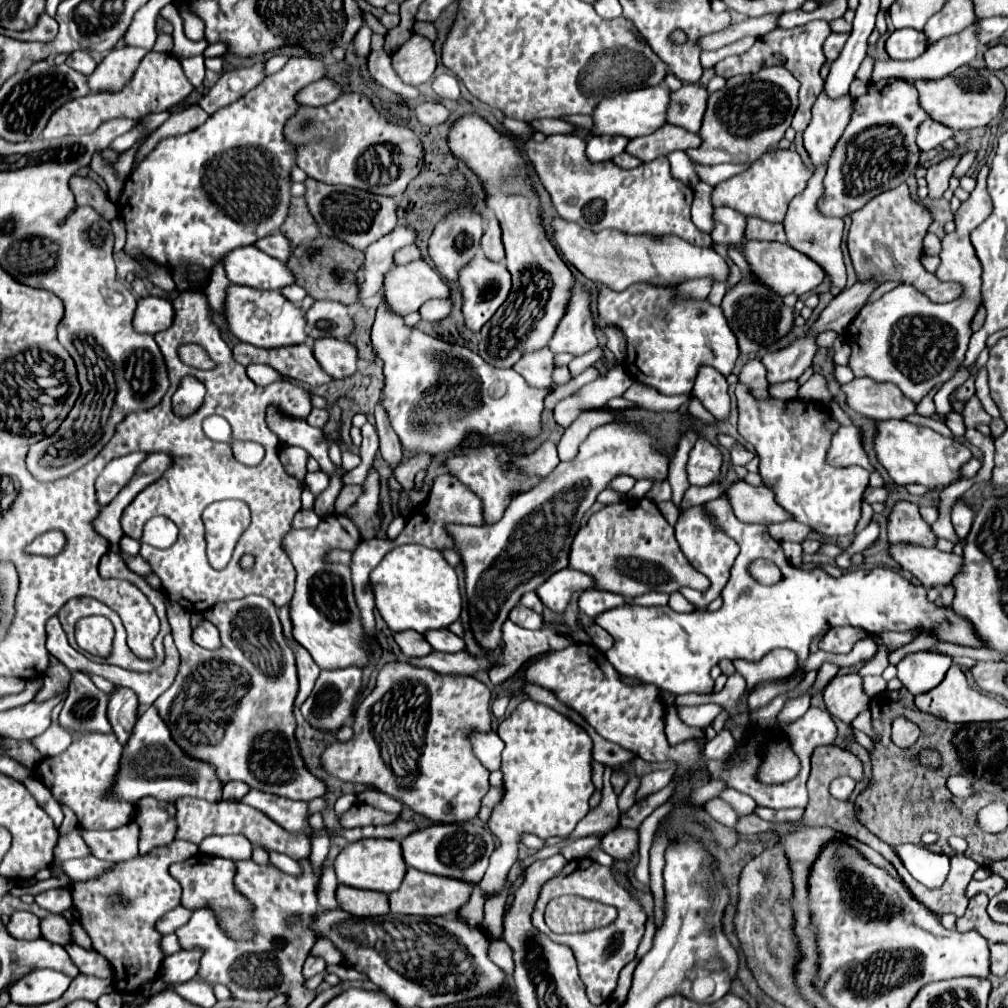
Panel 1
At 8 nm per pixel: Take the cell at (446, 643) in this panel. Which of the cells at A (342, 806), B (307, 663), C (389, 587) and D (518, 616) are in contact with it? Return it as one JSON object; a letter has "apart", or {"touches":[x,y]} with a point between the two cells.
{"A":"apart","B":"apart","C":{"touches":[436,629]},"D":"apart"}

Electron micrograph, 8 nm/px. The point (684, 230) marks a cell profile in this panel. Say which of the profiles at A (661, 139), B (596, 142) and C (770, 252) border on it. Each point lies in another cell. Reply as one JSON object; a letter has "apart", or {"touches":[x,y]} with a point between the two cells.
{"A":{"touches":[654,158]},"B":{"touches":[591,159]},"C":"apart"}

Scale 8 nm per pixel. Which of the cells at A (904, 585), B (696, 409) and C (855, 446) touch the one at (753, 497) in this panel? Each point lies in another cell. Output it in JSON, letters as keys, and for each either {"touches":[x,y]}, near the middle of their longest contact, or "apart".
{"A":{"touches":[737,517]},"B":"apart","C":"apart"}

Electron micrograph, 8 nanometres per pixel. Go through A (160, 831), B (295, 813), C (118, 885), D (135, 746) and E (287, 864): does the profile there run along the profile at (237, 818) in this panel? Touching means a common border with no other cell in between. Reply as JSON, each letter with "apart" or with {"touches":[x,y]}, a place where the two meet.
{"A":{"touches":[175,820]},"B":{"touches":[273,819]},"C":{"touches":[187,841]},"D":{"touches":[197,797]},"E":{"touches":[284,854]}}

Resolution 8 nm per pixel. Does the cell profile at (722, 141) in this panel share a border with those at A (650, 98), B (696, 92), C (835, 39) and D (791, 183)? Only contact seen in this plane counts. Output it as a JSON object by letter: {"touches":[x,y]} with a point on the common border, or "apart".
{"A":"apart","B":{"touches":[704,113]},"C":"apart","D":{"touches":[759,158]}}

